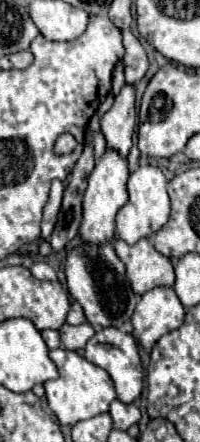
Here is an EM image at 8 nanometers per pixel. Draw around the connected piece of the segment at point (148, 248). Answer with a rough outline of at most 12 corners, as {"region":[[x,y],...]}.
{"region":[[147,238],[115,240],[135,294],[173,286],[171,260]]}

